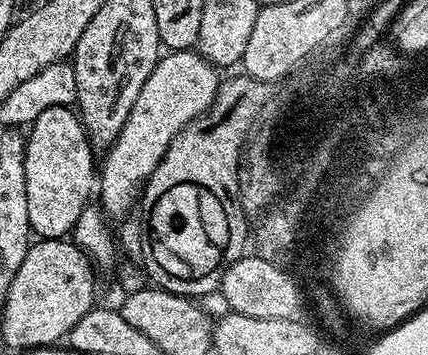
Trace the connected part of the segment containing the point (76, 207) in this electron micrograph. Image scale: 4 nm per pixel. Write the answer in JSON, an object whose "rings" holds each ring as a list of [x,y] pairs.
{"rings":[[[68,105],[48,107],[28,126],[25,142],[27,219],[30,230],[38,238],[65,239],[72,234],[79,215],[90,204],[89,192],[95,189],[93,152],[84,123]]]}

